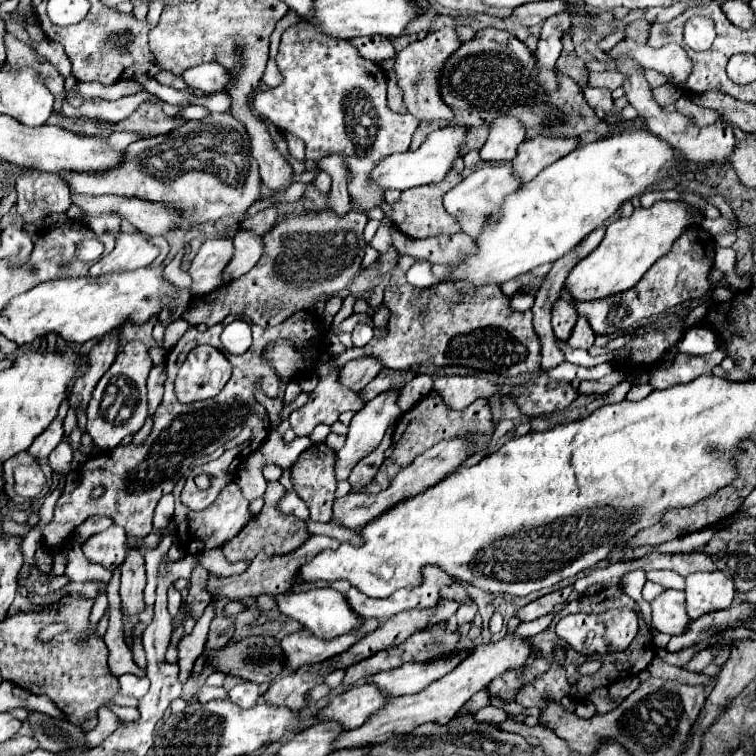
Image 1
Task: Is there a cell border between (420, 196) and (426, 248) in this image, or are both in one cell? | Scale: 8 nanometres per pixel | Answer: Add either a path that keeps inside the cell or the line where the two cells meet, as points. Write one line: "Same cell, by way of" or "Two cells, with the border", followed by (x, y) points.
Two cells, with the border (393, 225), (402, 234), (405, 234), (407, 237), (416, 240), (438, 237), (441, 235), (451, 236), (457, 234), (458, 232), (462, 232)

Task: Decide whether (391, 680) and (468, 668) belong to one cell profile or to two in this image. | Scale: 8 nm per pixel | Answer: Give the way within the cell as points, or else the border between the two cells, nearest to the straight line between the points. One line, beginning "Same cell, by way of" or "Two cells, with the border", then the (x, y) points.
Two cells, with the border (388, 698), (419, 693), (427, 685), (443, 678), (455, 667), (458, 667), (458, 664), (467, 658), (468, 653)

